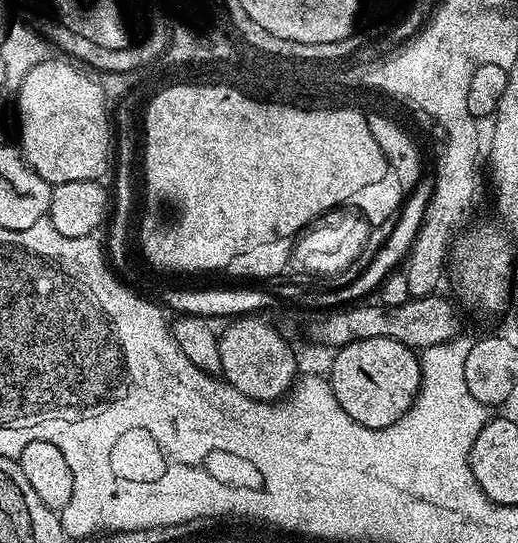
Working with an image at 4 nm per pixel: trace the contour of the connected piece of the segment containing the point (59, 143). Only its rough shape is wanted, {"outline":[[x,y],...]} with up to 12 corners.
{"outline":[[81,68],[17,82],[20,152],[51,187],[102,181],[112,117]]}

